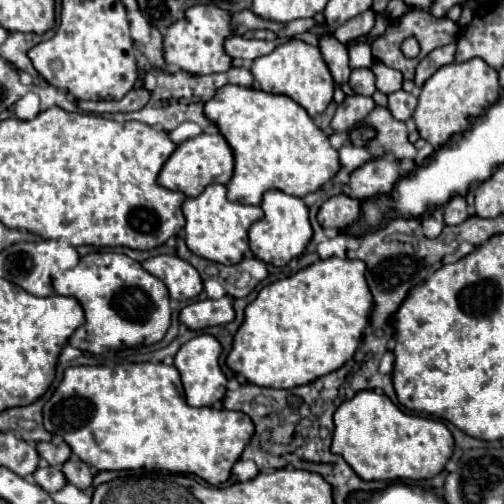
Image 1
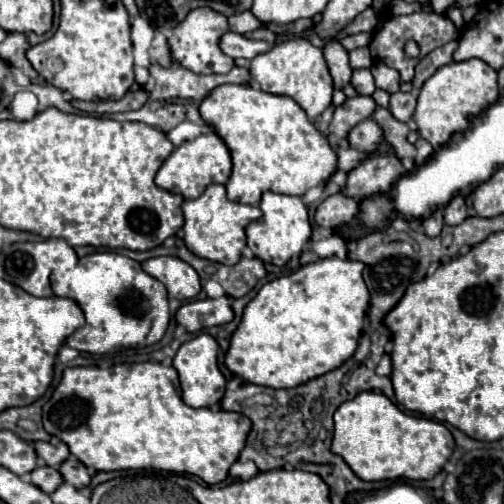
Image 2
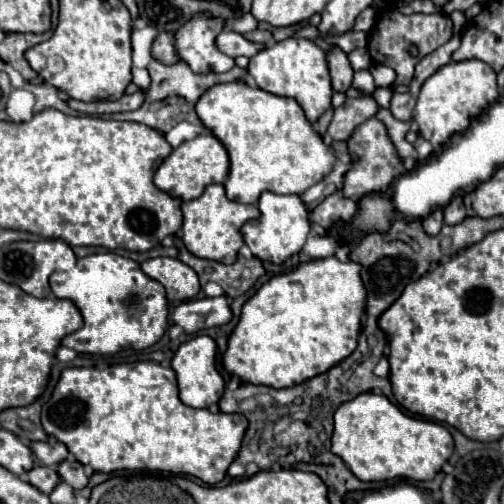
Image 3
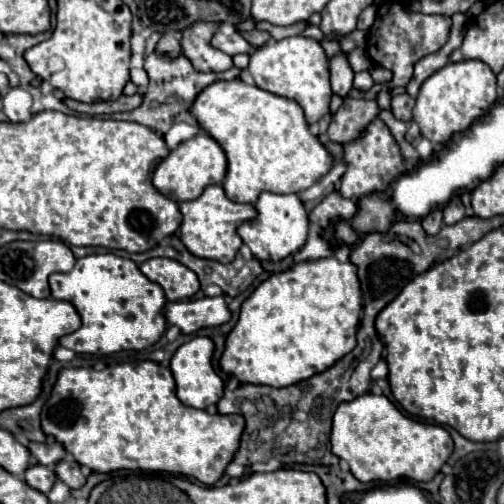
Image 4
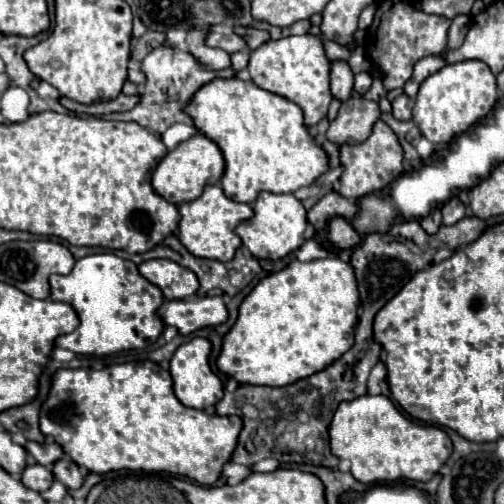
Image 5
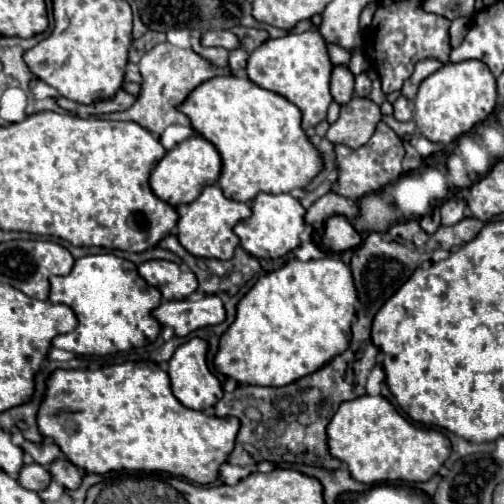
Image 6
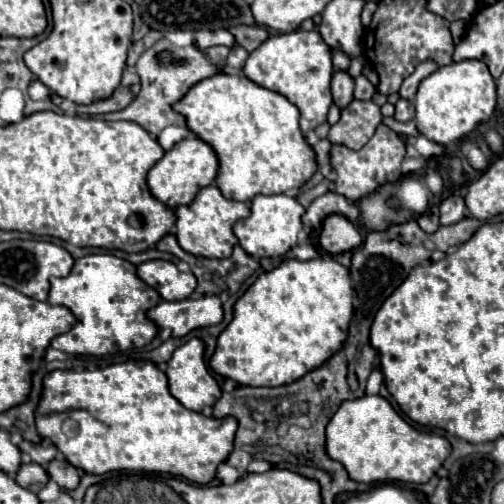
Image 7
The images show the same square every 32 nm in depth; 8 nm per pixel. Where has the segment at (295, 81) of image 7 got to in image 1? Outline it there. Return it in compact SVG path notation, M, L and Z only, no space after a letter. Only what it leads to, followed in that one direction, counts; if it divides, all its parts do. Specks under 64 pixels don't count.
M288 40L276 46L274 52L260 56L252 62L250 68L254 80L260 84L260 90L272 92L272 94L284 94L290 96L294 102L298 102L312 118L322 114L326 106L332 100L334 94L334 78L316 46L310 46L302 40Z

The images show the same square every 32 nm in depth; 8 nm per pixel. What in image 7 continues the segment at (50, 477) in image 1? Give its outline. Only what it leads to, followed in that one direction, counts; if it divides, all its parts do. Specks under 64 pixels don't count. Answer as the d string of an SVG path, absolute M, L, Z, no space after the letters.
M34 462L22 464L20 470L16 472L16 482L30 492L40 492L48 484L48 480L50 480L48 472L40 464L34 464Z

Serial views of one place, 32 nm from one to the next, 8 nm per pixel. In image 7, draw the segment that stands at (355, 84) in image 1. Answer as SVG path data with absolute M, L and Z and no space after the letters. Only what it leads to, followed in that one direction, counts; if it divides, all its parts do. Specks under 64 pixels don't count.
M358 76L356 78L356 88L354 88L354 98L358 100L372 100L374 94L374 86L370 84L370 80L366 76Z

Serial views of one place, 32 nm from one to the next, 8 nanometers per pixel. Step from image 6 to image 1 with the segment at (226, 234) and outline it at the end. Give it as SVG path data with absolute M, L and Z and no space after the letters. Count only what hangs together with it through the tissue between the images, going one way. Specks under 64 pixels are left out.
M210 184L200 196L188 198L182 206L186 216L186 244L188 248L206 260L220 264L238 264L248 250L248 228L264 216L260 206L248 206L230 202L226 198L224 184Z

